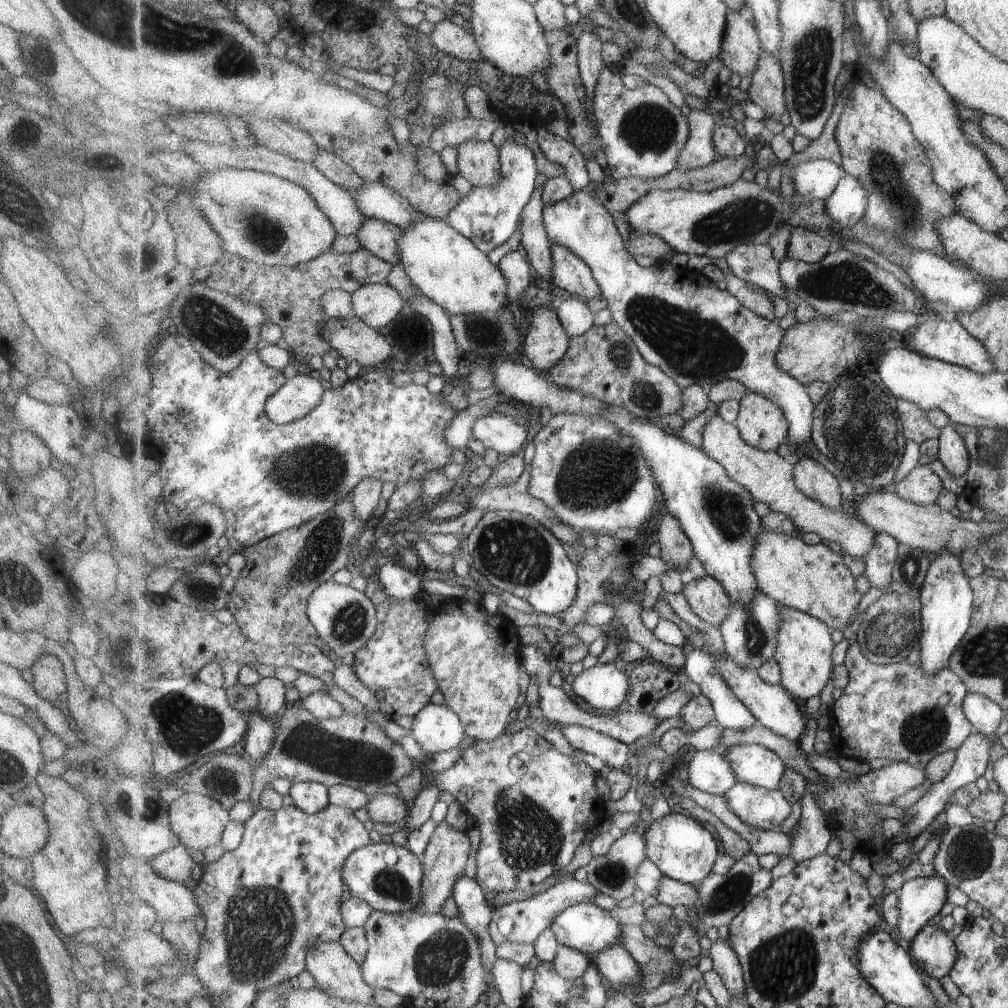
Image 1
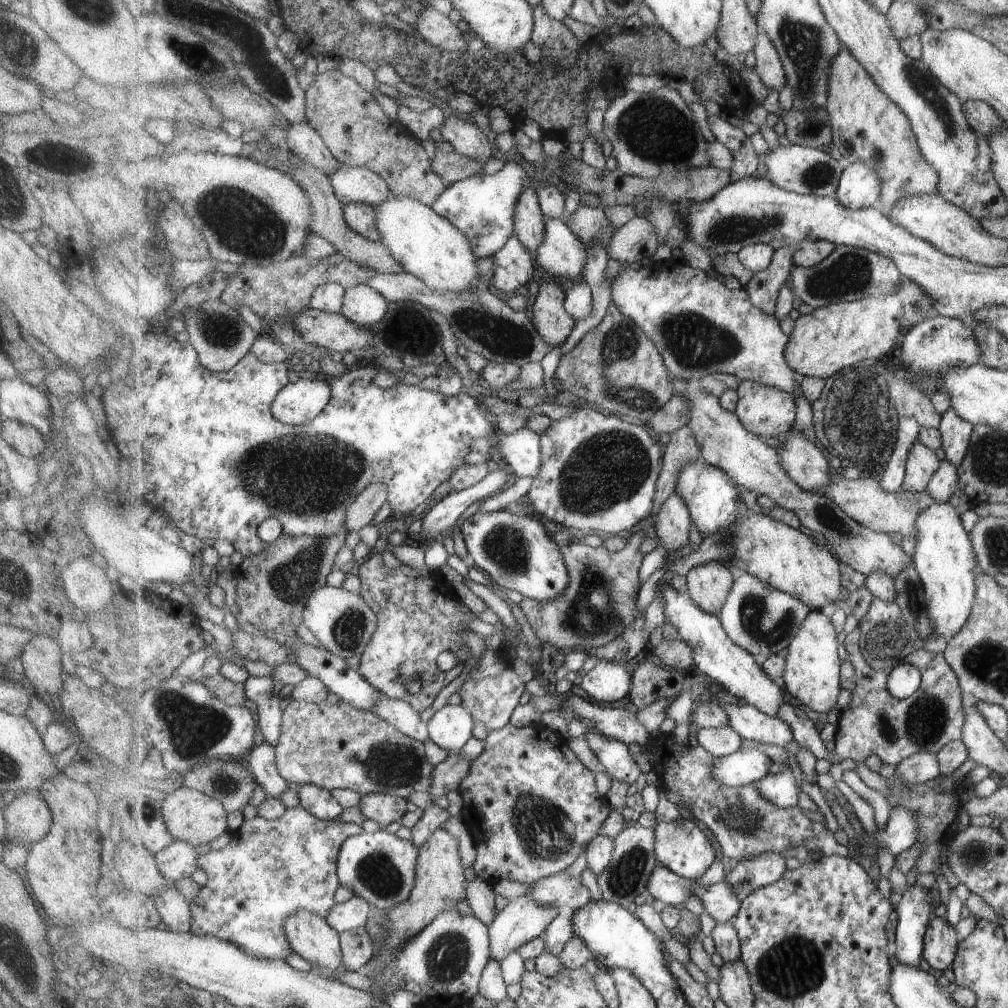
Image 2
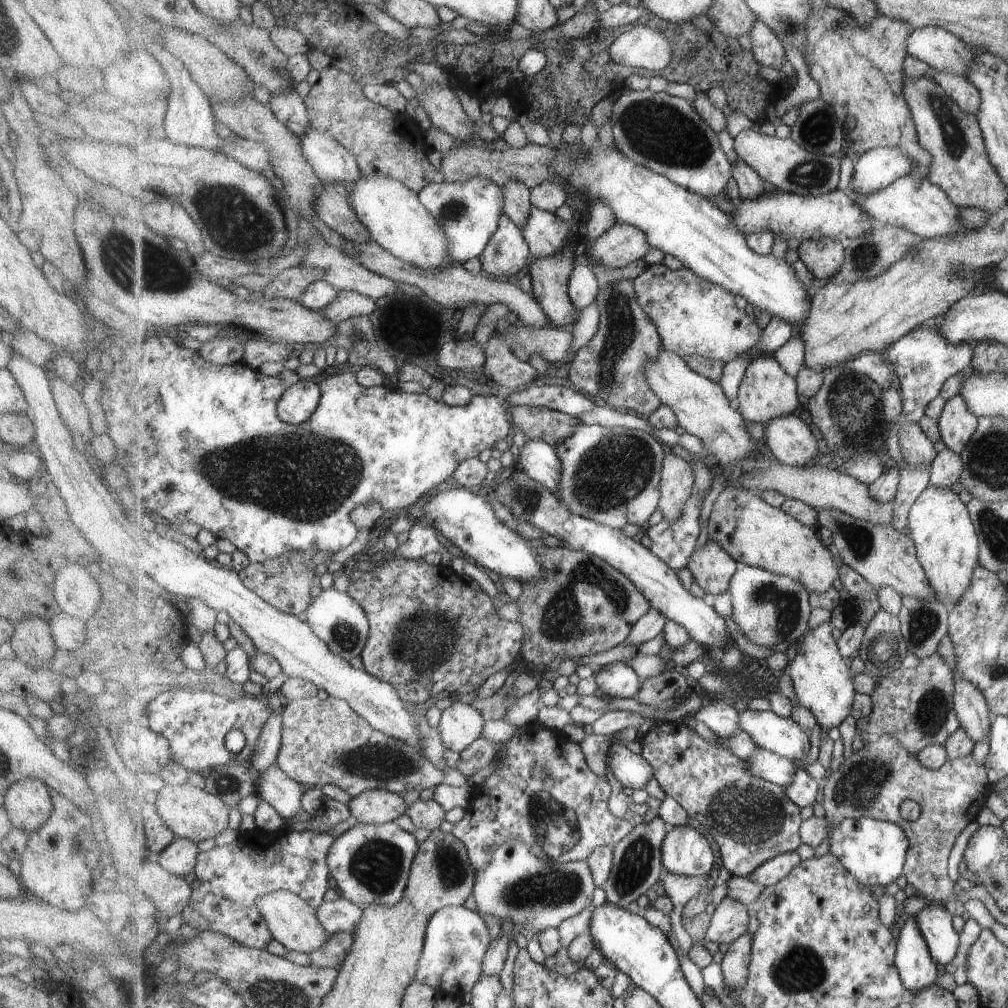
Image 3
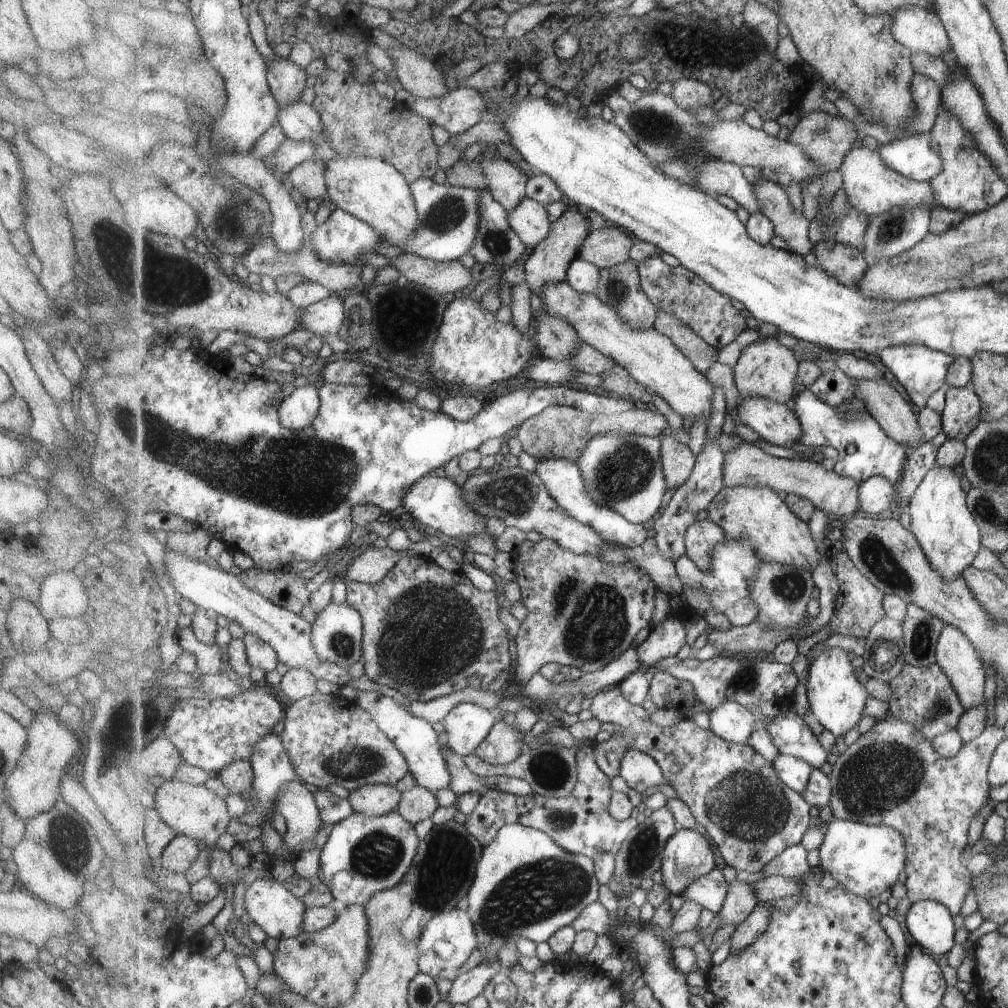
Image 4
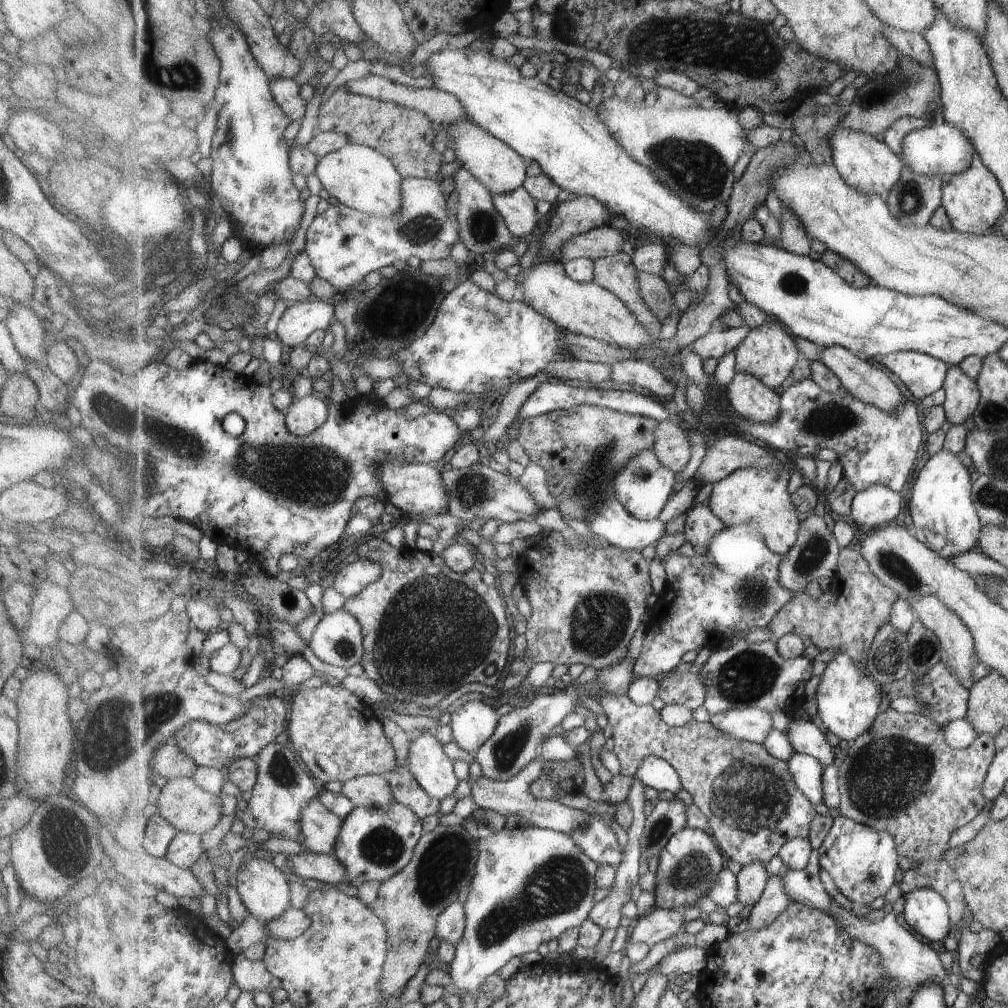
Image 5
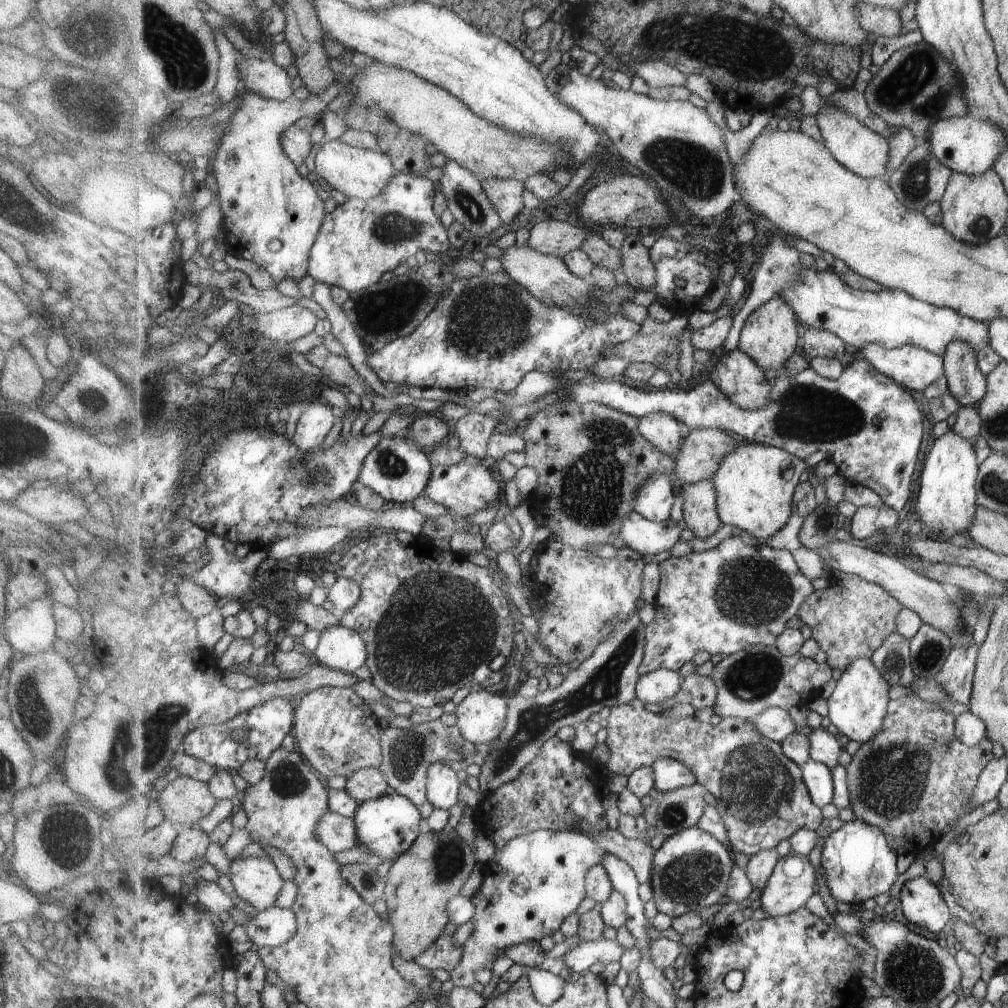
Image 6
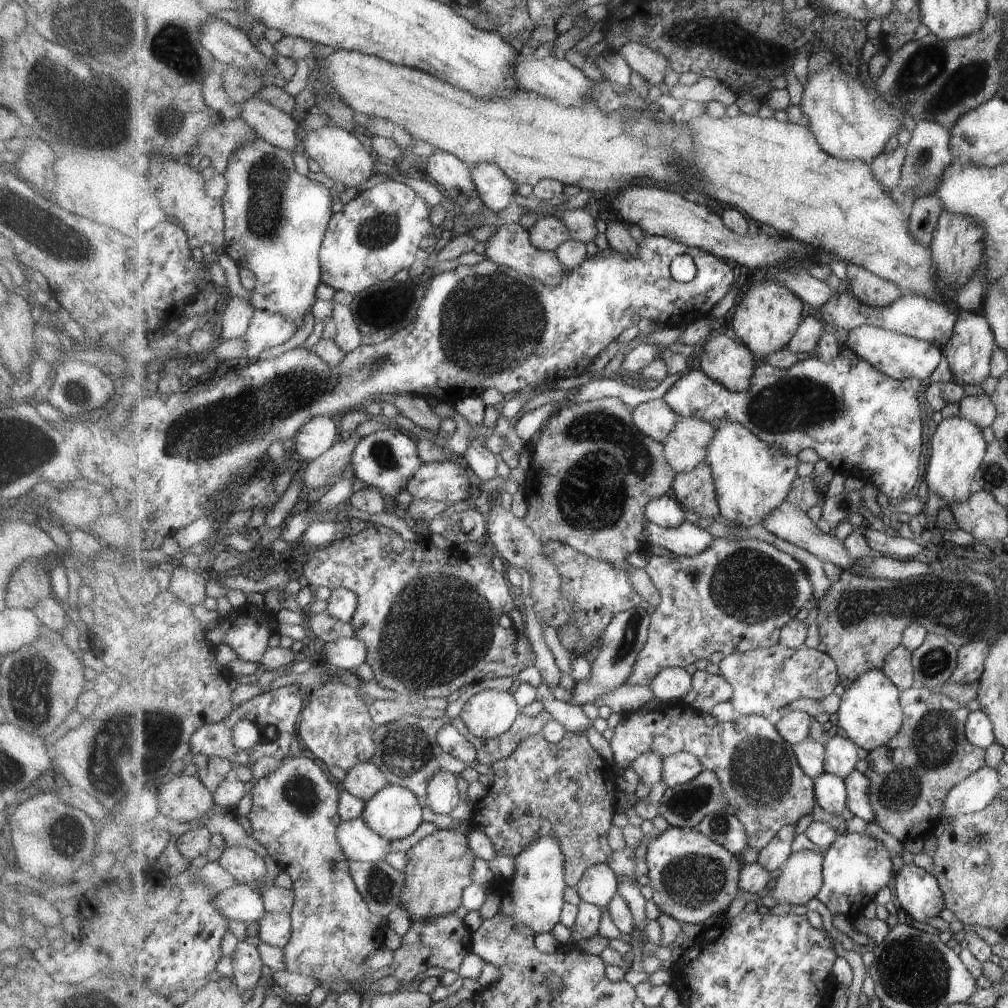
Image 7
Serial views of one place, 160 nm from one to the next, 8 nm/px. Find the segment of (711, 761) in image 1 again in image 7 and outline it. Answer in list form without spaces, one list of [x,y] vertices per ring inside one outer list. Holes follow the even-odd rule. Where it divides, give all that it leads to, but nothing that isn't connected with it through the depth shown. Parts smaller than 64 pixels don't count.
[[[825,771],[815,780],[816,801],[829,813],[840,815],[848,805],[848,788],[846,782],[833,773]]]

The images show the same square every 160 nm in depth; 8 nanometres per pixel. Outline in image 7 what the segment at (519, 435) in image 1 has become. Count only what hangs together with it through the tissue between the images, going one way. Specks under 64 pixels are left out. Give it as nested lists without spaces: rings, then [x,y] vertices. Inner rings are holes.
[[[648,521],[645,527],[646,541],[653,546],[663,546],[677,556],[695,556],[706,551],[716,539],[707,530],[683,521],[676,527],[662,527]]]

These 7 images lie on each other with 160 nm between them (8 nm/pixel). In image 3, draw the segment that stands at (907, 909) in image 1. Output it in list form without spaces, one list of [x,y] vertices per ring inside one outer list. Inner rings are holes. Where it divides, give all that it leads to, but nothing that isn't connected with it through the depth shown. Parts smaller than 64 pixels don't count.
[[[917,915],[909,916],[898,934],[896,965],[911,994],[937,982],[939,966],[931,953],[919,928]]]

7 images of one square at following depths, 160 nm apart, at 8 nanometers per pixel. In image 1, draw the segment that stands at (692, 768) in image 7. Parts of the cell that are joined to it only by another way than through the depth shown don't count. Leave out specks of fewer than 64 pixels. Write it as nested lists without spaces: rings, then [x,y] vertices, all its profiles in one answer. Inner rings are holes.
[[[561,724],[558,726],[558,729],[576,749],[593,754],[593,756],[598,756],[600,760],[610,765],[611,768],[623,769],[627,765],[630,768],[634,768],[634,761],[629,751],[631,746],[627,743],[621,742],[608,734],[600,733],[586,726]]]

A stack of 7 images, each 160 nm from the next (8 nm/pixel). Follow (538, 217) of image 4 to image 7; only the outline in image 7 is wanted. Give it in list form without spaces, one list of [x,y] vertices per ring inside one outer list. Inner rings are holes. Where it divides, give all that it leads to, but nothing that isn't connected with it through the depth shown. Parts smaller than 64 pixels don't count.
[[[495,163],[471,165],[475,184],[484,204],[495,213],[509,208],[515,200],[518,188],[515,182]]]

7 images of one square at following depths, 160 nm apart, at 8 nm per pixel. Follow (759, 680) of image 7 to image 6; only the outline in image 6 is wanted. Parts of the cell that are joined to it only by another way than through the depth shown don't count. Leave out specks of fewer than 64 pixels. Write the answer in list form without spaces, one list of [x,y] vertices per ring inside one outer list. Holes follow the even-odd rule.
[[[749,645],[735,654],[723,656],[723,659],[713,666],[713,680],[718,688],[715,714],[725,717],[737,717],[753,721],[756,716],[767,709],[781,707],[786,711],[793,706],[804,706],[820,696],[823,686],[831,680],[833,667],[829,664],[815,662],[801,653],[785,656],[775,645]]]

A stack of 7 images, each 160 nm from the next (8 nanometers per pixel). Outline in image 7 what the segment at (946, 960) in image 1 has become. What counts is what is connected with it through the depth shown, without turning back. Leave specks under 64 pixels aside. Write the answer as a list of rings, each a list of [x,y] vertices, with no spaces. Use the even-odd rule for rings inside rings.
[[[908,858],[895,876],[896,899],[901,909],[917,922],[927,924],[946,908],[938,877],[915,866]]]

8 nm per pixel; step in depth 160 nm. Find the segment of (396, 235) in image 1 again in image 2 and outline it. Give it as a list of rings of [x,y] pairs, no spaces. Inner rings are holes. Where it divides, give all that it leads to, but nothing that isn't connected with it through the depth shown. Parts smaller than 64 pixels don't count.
[[[349,203],[348,205],[344,205],[344,215],[347,224],[354,231],[357,231],[370,241],[382,242],[383,235],[378,227],[378,214],[374,206]]]

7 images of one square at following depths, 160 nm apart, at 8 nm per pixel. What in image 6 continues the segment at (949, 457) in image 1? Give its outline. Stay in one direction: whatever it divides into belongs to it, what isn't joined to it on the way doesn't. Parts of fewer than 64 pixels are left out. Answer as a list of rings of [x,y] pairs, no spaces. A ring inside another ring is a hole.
[[[954,341],[947,347],[944,358],[944,375],[948,380],[949,392],[953,393],[962,407],[975,406],[987,394],[987,375],[979,368],[978,350],[971,348],[968,343]]]

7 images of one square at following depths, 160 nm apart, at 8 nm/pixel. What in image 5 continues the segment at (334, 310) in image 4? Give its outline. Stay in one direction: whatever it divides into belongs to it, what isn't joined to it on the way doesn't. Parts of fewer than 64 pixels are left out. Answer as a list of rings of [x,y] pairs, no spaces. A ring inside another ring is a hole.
[[[312,297],[307,301],[290,304],[278,312],[273,326],[281,344],[297,347],[304,344],[305,340],[307,340],[315,330],[324,330],[325,333],[328,333],[331,324],[335,322],[334,305],[334,303],[327,302],[327,300]]]

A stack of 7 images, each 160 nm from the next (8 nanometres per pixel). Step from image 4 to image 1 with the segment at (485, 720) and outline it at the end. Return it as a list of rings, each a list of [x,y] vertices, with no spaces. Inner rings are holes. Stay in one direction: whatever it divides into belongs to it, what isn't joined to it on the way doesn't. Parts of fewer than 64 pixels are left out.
[[[429,703],[414,716],[411,730],[427,754],[457,749],[466,735],[466,725],[447,705]]]

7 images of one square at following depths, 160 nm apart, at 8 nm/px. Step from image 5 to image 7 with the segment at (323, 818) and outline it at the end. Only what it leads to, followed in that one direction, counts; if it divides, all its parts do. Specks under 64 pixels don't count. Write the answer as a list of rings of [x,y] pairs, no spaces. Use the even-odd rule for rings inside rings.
[[[361,817],[341,821],[338,826],[338,841],[350,861],[376,863],[387,856],[391,841],[375,832]]]

